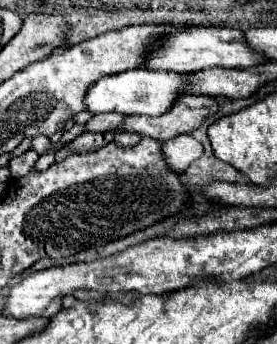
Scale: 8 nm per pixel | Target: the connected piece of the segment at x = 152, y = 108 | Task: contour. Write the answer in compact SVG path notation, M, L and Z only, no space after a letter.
M130 69L116 75L106 75L88 87L84 105L92 115L98 113L120 113L120 115L160 115L166 113L172 103L178 99L180 89L188 77L186 73L172 71L148 71L148 69Z

